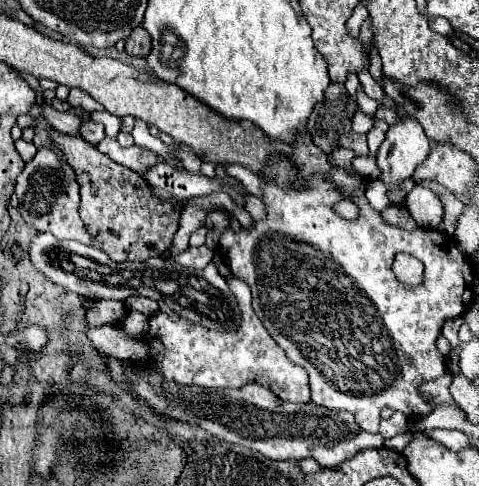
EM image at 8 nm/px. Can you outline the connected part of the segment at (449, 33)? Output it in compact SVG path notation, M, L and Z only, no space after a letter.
M436 17L431 19L429 22L429 26L433 31L441 34L442 36L452 38L456 36L455 31L448 22L448 20L443 17Z

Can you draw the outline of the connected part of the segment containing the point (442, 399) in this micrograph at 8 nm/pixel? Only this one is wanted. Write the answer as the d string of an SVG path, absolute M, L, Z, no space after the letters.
M445 372L441 378L431 380L423 386L427 398L431 398L429 402L433 402L433 408L441 406L441 404L451 404L451 394L449 394L449 386L451 386L451 374Z

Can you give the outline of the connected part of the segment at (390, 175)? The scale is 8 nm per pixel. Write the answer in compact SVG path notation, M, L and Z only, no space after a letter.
M397 108L397 114L399 114L399 120L389 128L383 144L379 146L379 154L377 154L377 164L381 168L381 180L389 186L389 192L391 192L391 198L395 202L395 206L403 206L405 204L405 196L403 192L399 190L399 182L413 176L415 168L427 158L427 152L429 152L429 138L425 136L421 124L409 116L407 112L403 112L401 108Z

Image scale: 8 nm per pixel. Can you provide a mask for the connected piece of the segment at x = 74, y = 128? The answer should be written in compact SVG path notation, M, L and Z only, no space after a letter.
M33 104L31 106L31 112L29 112L35 120L39 116L43 116L47 122L51 122L53 128L57 128L59 132L65 132L65 134L79 134L79 124L81 120L71 114L71 112L59 112L55 110L51 104Z

